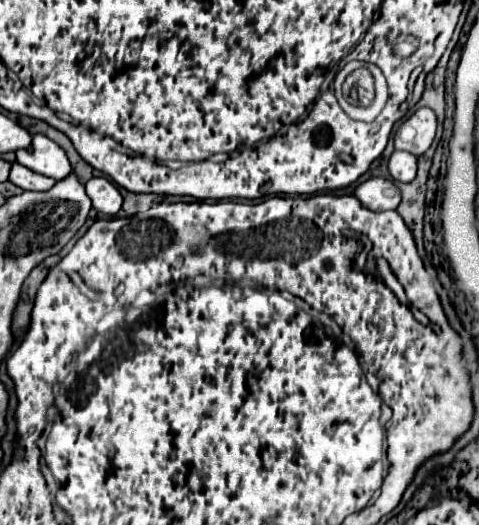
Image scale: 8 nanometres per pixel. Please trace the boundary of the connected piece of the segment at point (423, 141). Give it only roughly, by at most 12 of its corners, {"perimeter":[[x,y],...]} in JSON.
{"perimeter":[[417,109],[395,133],[395,149],[423,155],[437,115]]}

